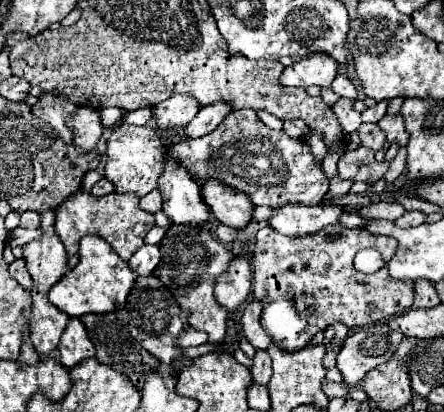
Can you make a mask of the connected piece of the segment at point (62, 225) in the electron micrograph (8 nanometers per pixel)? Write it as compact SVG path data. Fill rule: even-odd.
M76 192L66 198L66 202L62 202L62 206L58 206L56 210L56 232L68 250L70 268L78 264L78 242L86 234L96 234L104 238L122 260L128 260L144 244L146 232L154 226L154 216L150 212L140 210L138 202L140 196L118 192L100 198L94 198L90 192Z

